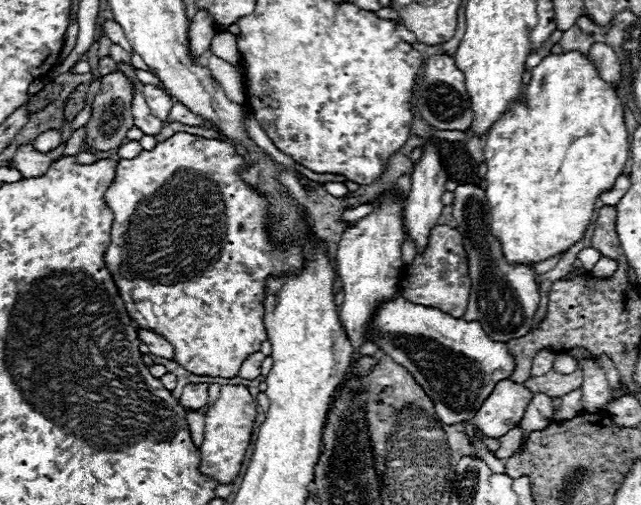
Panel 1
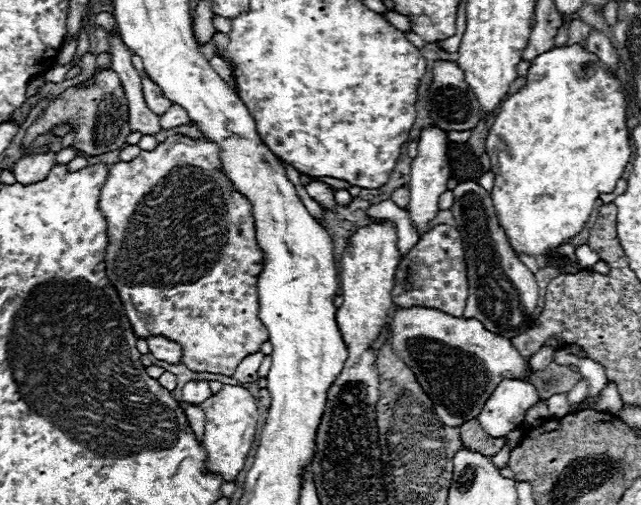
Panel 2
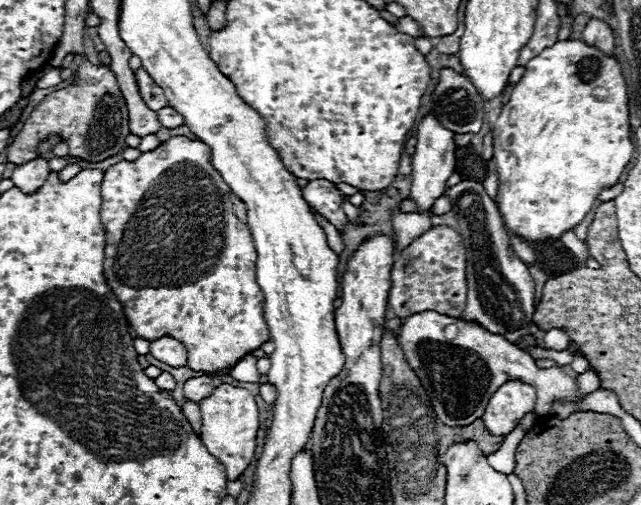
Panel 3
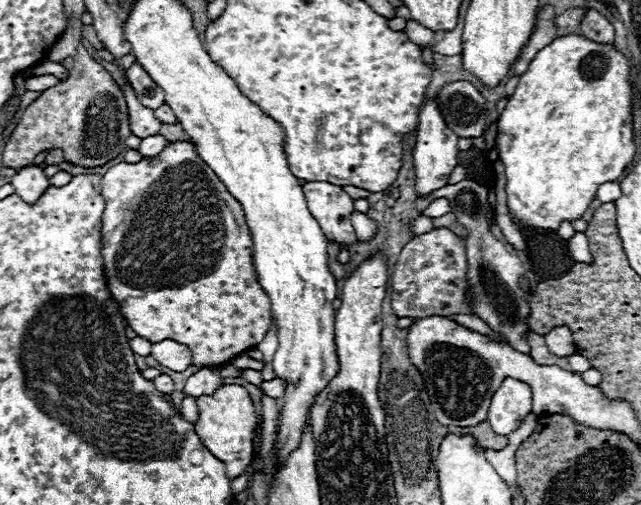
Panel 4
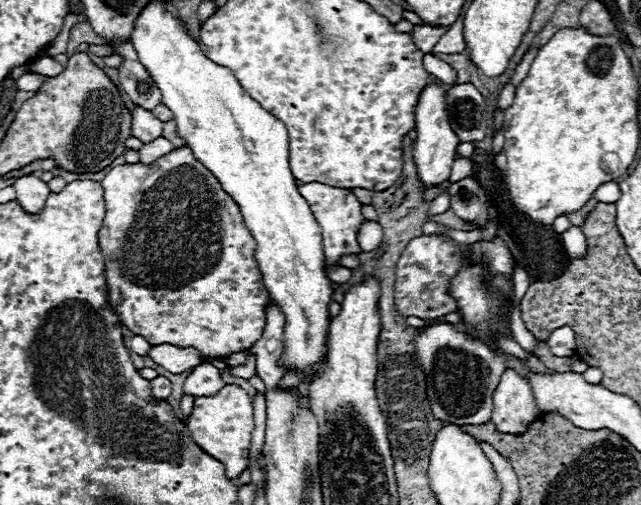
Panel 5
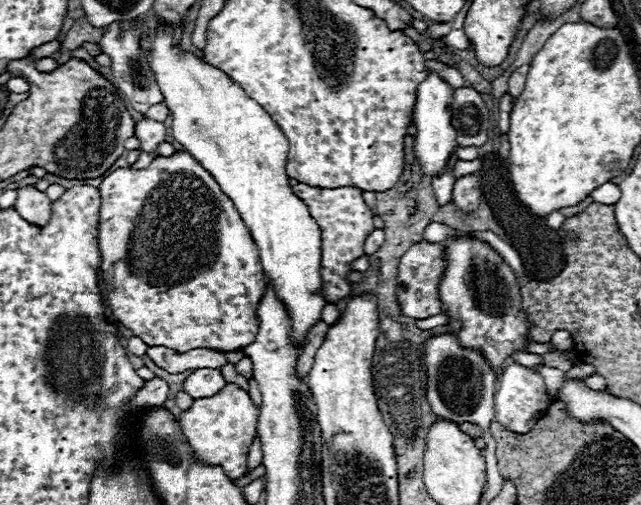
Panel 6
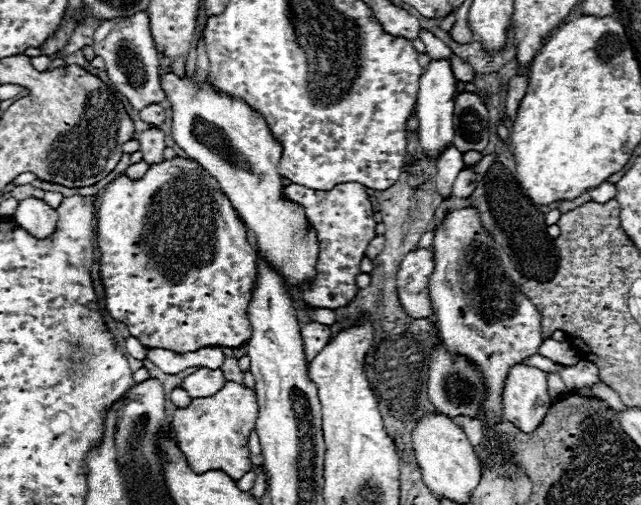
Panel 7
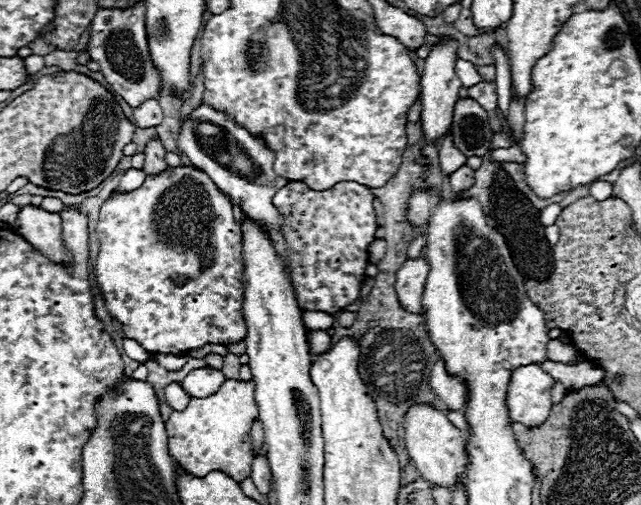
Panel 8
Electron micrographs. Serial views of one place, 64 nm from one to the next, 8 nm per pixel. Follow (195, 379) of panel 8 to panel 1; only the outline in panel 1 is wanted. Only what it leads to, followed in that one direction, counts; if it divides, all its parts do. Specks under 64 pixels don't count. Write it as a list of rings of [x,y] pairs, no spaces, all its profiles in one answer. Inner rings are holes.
[[[186,384],[180,396],[180,404],[192,410],[198,410],[208,400],[208,384]]]

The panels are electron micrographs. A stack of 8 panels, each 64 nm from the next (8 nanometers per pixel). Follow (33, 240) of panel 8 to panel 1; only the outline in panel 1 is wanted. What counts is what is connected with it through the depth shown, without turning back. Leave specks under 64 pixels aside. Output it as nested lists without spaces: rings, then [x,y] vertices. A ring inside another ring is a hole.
[[[22,146],[14,156],[14,168],[22,174],[22,180],[38,178],[46,174],[54,160],[58,160],[58,152],[62,152],[62,148],[54,148],[52,152],[42,156],[40,152],[34,150],[34,146]]]

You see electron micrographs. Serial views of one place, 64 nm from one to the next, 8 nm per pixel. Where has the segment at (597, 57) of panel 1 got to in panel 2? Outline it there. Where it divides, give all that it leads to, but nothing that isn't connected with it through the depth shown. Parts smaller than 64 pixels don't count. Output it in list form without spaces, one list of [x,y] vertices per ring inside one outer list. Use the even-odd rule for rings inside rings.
[[[592,28],[590,34],[588,34],[588,38],[586,38],[586,48],[588,48],[590,52],[598,54],[598,58],[600,58],[606,66],[610,66],[612,70],[616,70],[618,54],[616,54],[616,48],[612,46],[612,42],[610,42],[608,36],[604,36],[602,32],[598,32],[596,28]]]

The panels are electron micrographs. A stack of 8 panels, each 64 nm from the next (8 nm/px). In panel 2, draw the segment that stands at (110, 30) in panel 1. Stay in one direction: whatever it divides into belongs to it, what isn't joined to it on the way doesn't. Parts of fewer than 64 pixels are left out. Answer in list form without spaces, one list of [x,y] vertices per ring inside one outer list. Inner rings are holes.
[[[100,12],[100,14],[96,14],[96,16],[92,18],[92,24],[102,26],[104,30],[112,30],[112,28],[116,28],[116,22],[114,22],[114,18],[112,18],[108,12]]]

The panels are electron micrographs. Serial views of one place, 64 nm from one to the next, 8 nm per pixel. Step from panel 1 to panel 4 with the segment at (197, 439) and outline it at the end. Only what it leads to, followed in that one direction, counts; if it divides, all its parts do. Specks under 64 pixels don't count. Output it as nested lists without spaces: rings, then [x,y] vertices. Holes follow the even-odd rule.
[[[186,396],[186,398],[182,400],[180,414],[182,414],[182,418],[184,418],[184,420],[188,420],[188,422],[196,422],[196,420],[198,420],[198,406],[196,406],[196,398]]]

